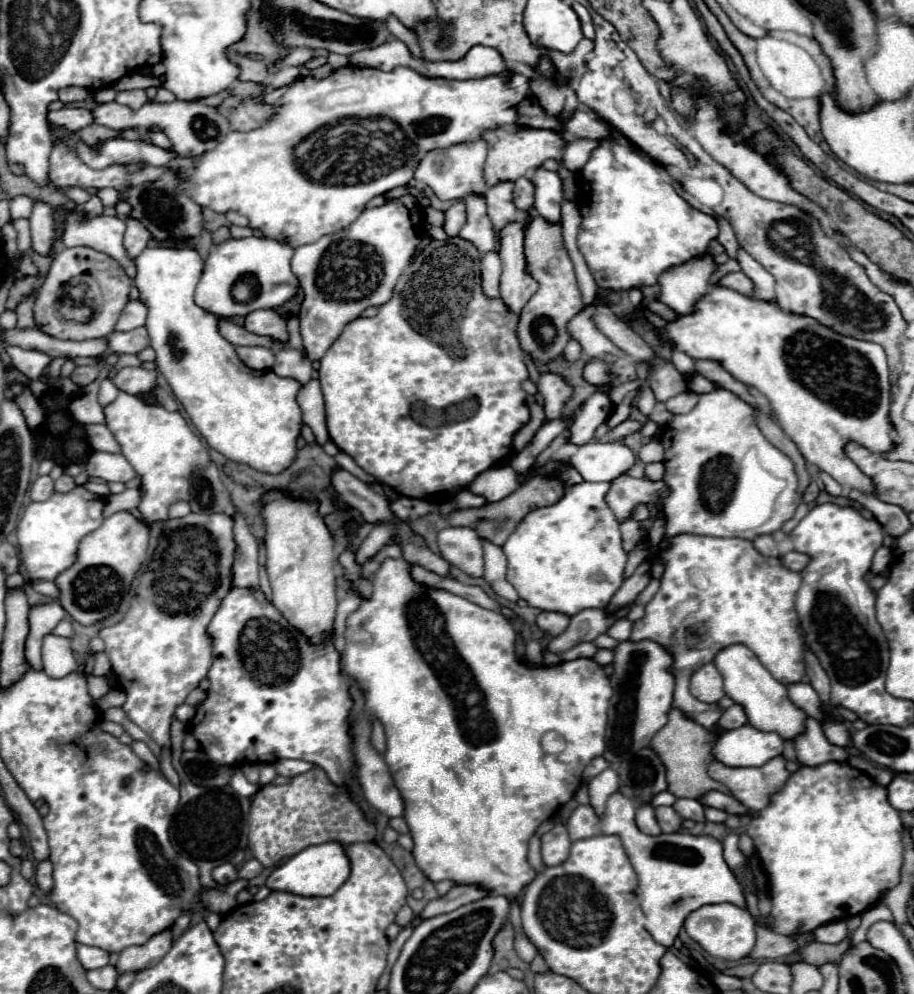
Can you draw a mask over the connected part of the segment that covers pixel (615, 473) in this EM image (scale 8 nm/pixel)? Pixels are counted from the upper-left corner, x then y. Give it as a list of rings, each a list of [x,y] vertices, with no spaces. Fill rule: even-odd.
[[[588,443],[570,457],[574,469],[580,471],[584,481],[614,481],[628,473],[636,455],[624,443]]]

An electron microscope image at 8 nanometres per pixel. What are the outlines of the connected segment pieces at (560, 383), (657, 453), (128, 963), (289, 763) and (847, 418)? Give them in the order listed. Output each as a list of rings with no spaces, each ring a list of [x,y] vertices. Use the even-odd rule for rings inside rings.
[[[542,373],[538,383],[536,383],[538,391],[544,397],[544,411],[546,411],[546,421],[558,419],[562,415],[564,405],[570,401],[572,397],[572,385],[560,377],[558,373]]]
[[[650,439],[646,445],[642,445],[638,457],[644,463],[654,463],[654,461],[664,461],[664,447],[660,445],[658,439]]]
[[[172,927],[156,933],[156,937],[150,937],[144,945],[132,945],[120,953],[116,971],[126,973],[126,971],[142,971],[168,953],[172,947]]]
[[[280,759],[280,761],[274,763],[274,767],[276,767],[276,771],[278,771],[280,775],[284,775],[284,777],[296,777],[296,775],[300,775],[300,773],[310,771],[310,769],[316,767],[316,765],[310,763],[310,761],[302,761],[302,759]]]
[[[714,287],[696,305],[696,313],[682,315],[678,321],[668,323],[658,335],[670,343],[674,349],[684,351],[692,359],[710,359],[722,363],[738,381],[756,387],[764,393],[772,405],[776,421],[786,431],[786,435],[798,445],[808,463],[830,473],[844,489],[858,489],[872,495],[876,491],[872,479],[864,475],[852,459],[846,457],[844,447],[854,441],[872,453],[888,453],[894,447],[892,423],[890,423],[890,375],[886,365],[886,353],[880,345],[870,341],[860,341],[854,337],[844,337],[832,333],[826,325],[820,325],[812,317],[798,313],[788,313],[776,303],[752,299],[728,287]]]

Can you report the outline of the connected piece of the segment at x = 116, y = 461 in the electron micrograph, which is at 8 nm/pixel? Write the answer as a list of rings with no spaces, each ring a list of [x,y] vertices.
[[[92,453],[92,457],[88,459],[88,465],[84,469],[84,473],[78,477],[76,483],[84,483],[84,479],[90,477],[100,477],[104,481],[132,481],[136,479],[136,471],[132,469],[132,465],[126,461],[124,455],[112,455],[112,453]]]

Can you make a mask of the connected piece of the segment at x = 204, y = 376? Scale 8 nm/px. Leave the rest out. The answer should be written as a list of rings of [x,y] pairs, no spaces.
[[[146,247],[136,257],[136,267],[138,275],[134,279],[134,285],[140,289],[140,301],[148,307],[146,329],[150,335],[150,345],[156,351],[158,371],[170,383],[176,399],[186,409],[192,425],[200,431],[206,443],[224,457],[238,463],[246,463],[258,471],[284,471],[294,459],[296,441],[302,429],[302,411],[296,403],[296,395],[302,385],[296,379],[278,377],[268,369],[252,371],[236,357],[234,345],[218,333],[220,319],[194,303],[194,289],[200,281],[204,267],[204,261],[194,247]]]

